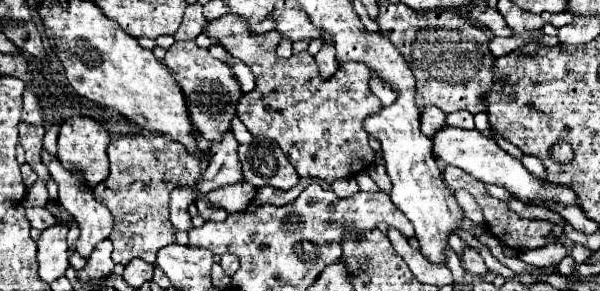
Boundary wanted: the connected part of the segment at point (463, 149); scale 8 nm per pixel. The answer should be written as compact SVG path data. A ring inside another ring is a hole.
M446 127L446 129L440 129L440 133L436 133L432 137L432 141L434 141L434 149L432 149L434 157L442 159L446 165L460 167L462 171L466 171L468 175L476 177L482 183L492 183L492 185L500 185L500 187L508 189L522 203L532 203L532 201L546 203L546 201L552 201L552 203L560 203L560 205L580 207L578 197L576 197L572 187L560 185L560 183L550 183L550 181L540 181L518 159L508 155L504 149L500 149L494 139L484 137L476 129L466 131L466 129L458 129L458 127Z

